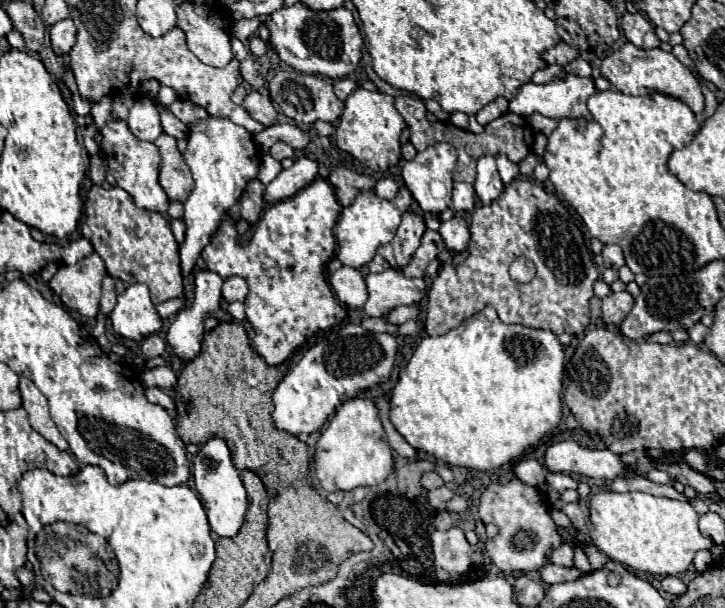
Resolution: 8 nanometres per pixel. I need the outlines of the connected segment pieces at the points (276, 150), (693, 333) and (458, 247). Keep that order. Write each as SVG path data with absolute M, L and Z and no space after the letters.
M276 143L276 145L272 145L270 155L272 155L276 161L282 161L282 159L286 159L286 157L294 157L294 149L292 149L290 145L286 145L286 143Z
M697 323L693 327L687 330L689 338L695 342L702 342L709 333L709 328L702 323Z
M460 215L452 217L450 221L444 221L444 223L440 225L440 235L442 235L446 247L448 247L450 251L456 251L456 253L466 251L468 241L470 241L468 223L466 223L466 219L460 217Z

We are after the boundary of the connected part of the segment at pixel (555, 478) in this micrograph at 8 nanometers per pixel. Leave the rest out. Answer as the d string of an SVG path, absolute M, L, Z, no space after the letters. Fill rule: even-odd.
M548 471L548 473L546 473L546 483L548 483L550 487L558 489L560 493L566 491L566 489L576 489L576 487L578 487L576 479L572 479L568 473L552 473L552 471Z

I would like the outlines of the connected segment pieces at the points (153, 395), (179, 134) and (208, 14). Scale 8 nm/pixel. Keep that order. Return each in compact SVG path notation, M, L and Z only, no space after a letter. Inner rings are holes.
M148 387L146 389L146 397L148 397L148 401L162 405L164 409L172 409L174 407L174 401L162 389L158 389L158 387Z
M158 105L158 109L160 109L160 121L162 121L162 127L164 127L164 131L166 131L168 135L172 135L172 137L176 137L176 139L188 137L190 129L188 129L182 121L178 121L168 109L162 109L160 105Z
M184 1L176 7L178 27L186 33L190 51L212 67L224 67L232 61L230 33L224 25L224 13L218 7Z

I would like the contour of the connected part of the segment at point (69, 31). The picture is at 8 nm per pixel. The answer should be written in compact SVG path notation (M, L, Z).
M70 19L58 21L56 25L50 27L50 39L52 39L52 49L56 55L68 55L76 43L74 23Z

